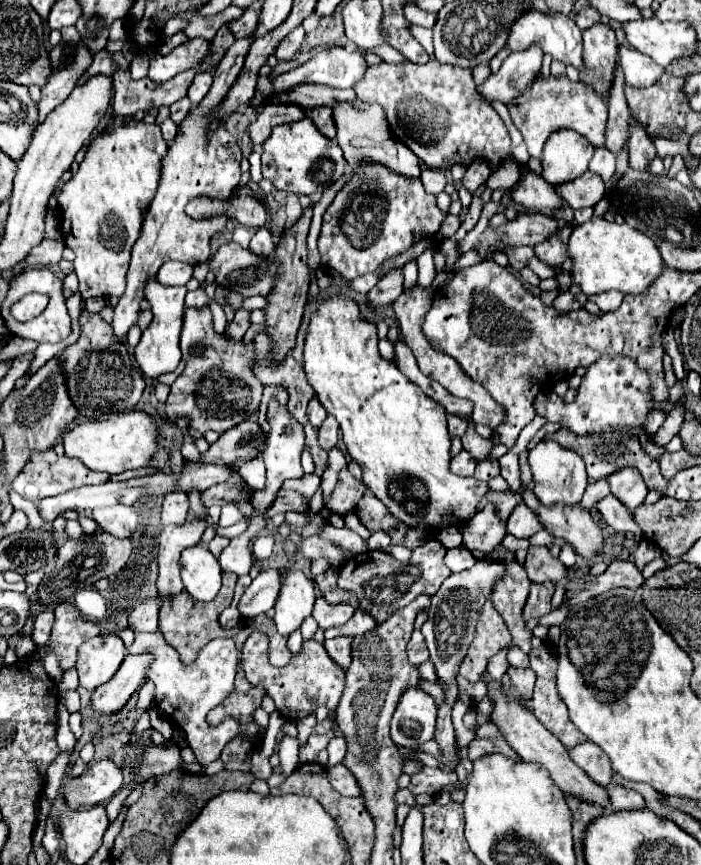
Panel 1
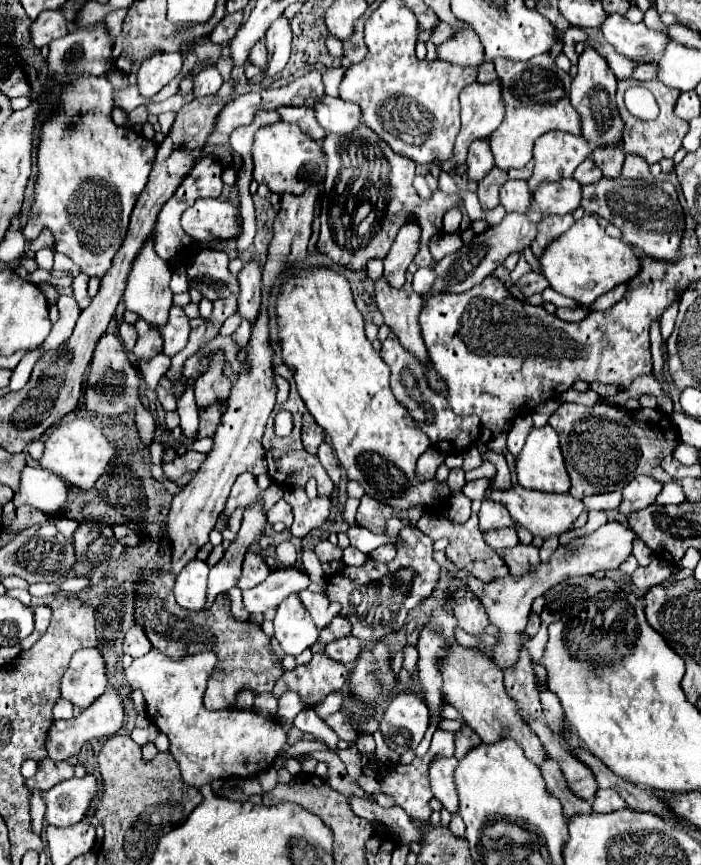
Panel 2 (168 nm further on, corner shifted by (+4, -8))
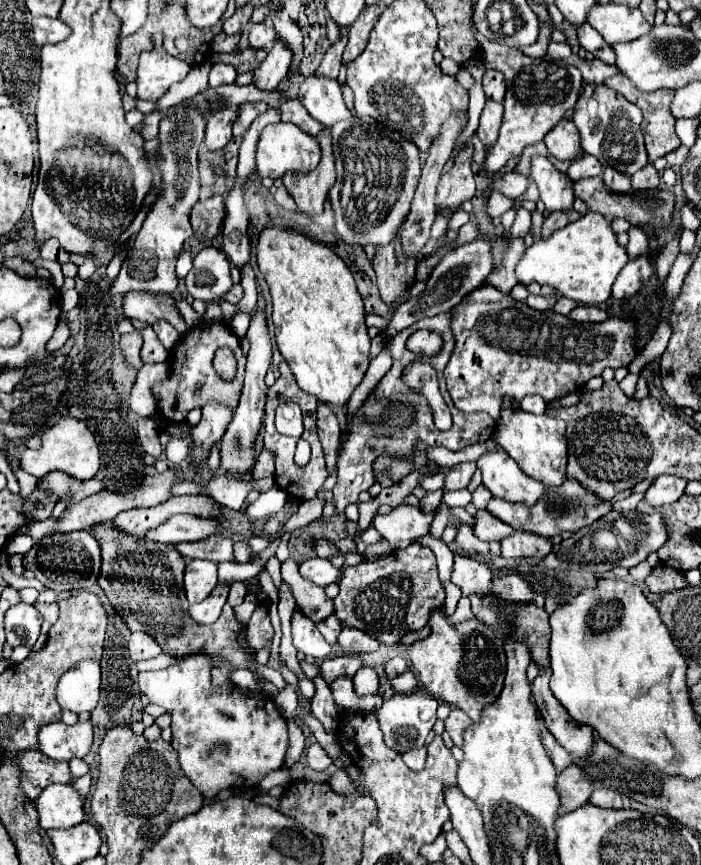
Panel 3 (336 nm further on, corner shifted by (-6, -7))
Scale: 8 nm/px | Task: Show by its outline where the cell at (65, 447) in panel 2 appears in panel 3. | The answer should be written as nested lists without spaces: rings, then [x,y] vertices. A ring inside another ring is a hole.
[[[64,417],[60,423],[52,425],[42,433],[42,447],[38,451],[26,449],[20,453],[20,467],[28,471],[34,477],[42,477],[48,471],[60,469],[66,471],[78,479],[92,479],[98,469],[100,469],[100,449],[94,433],[86,427],[86,423],[74,419],[74,417]]]

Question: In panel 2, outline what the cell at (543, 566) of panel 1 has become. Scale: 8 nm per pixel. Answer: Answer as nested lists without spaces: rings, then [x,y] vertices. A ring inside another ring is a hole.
[[[518,544],[514,548],[506,548],[502,552],[502,560],[506,562],[510,574],[522,574],[526,572],[528,564],[538,564],[540,556],[538,556],[538,548],[534,544]]]

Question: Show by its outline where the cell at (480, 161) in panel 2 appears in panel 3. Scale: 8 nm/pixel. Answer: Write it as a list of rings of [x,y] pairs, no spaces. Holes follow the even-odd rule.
[[[486,101],[486,107],[484,107],[482,115],[480,115],[480,127],[476,131],[480,141],[484,143],[484,147],[492,147],[492,143],[496,141],[500,121],[502,121],[502,103]]]

